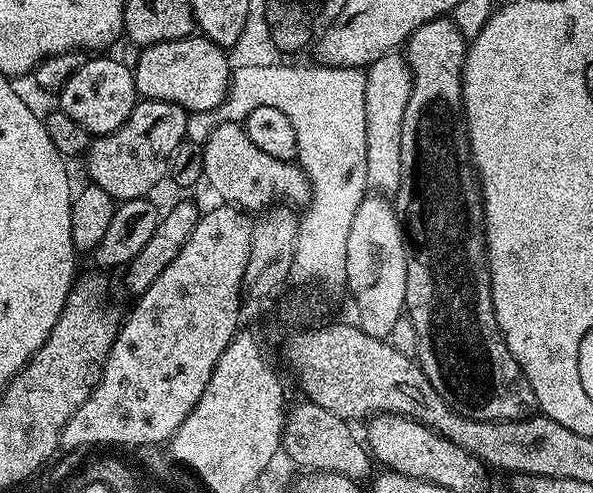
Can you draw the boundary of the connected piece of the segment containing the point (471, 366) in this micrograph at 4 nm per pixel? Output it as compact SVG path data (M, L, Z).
M448 16L422 24L406 43L412 91L402 116L402 176L394 195L396 212L404 227L406 248L404 309L414 324L414 332L418 332L415 359L426 380L434 384L434 392L446 400L451 410L470 420L508 422L512 418L535 415L538 407L530 380L526 380L518 360L514 360L510 348L506 348L492 303L492 281L484 244L484 195L480 192L480 179L472 164L468 124L464 117L462 76L465 53L465 36Z

